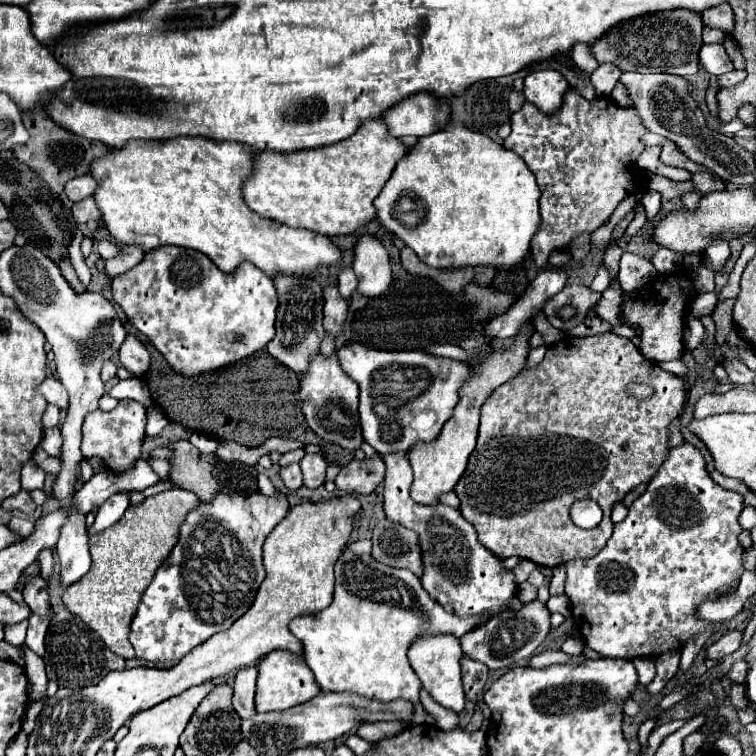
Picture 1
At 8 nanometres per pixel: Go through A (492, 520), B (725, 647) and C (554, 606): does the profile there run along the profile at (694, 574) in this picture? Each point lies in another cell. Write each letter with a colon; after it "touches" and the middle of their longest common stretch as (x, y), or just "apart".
A: touches (596, 553)
B: touches (725, 632)
C: touches (569, 604)

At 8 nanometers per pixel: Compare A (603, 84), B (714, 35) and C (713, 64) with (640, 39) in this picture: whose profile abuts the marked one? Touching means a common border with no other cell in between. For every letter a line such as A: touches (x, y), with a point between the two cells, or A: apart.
A: touches (614, 64)
B: touches (701, 35)
C: touches (698, 55)

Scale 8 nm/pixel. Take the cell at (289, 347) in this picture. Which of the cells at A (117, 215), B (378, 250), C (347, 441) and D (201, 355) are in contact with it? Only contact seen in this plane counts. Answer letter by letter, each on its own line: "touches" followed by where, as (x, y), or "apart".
A: touches (293, 276)
B: apart
C: touches (309, 364)
D: touches (276, 313)

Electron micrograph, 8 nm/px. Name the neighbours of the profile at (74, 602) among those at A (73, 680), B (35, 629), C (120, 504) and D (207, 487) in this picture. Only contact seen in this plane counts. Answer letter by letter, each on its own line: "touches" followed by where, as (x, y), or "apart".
A: touches (95, 634)
B: apart
C: touches (112, 525)
D: touches (190, 490)

